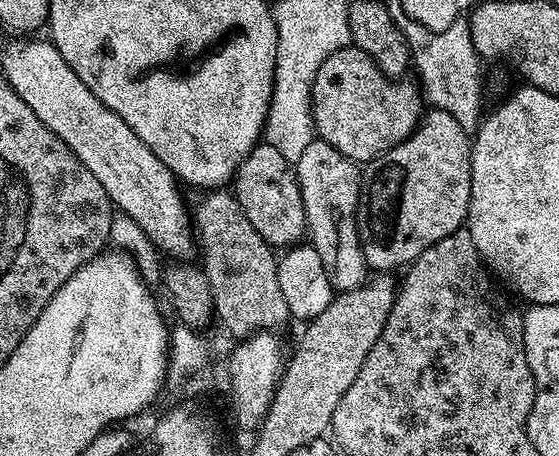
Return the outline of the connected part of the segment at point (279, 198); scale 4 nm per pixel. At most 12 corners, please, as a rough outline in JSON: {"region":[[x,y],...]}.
{"region":[[267,142],[240,163],[234,195],[273,249],[305,235],[293,161]]}

